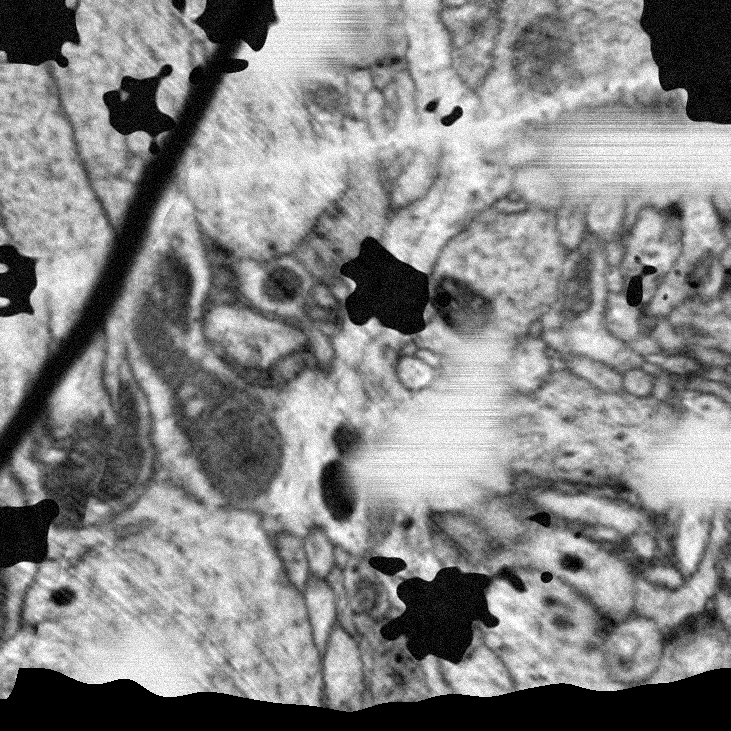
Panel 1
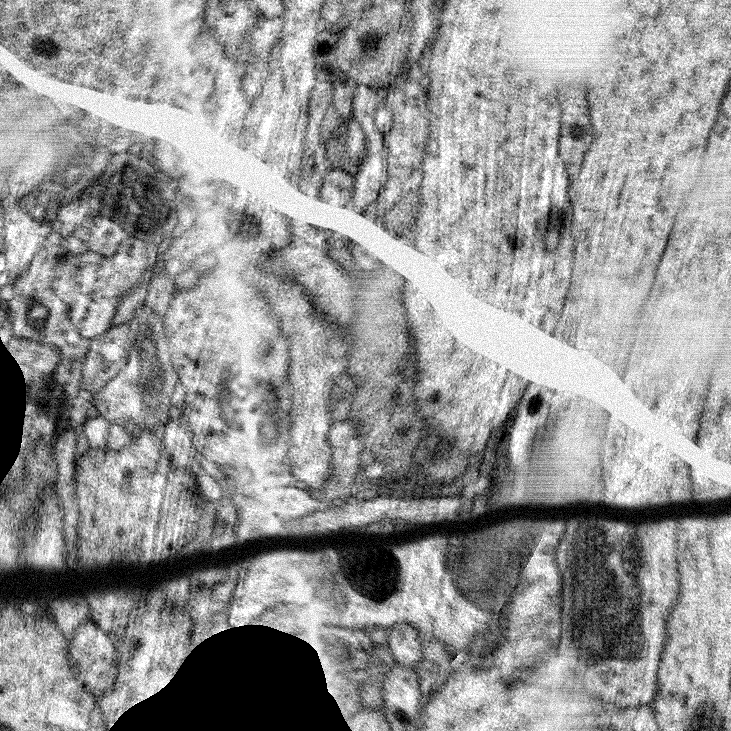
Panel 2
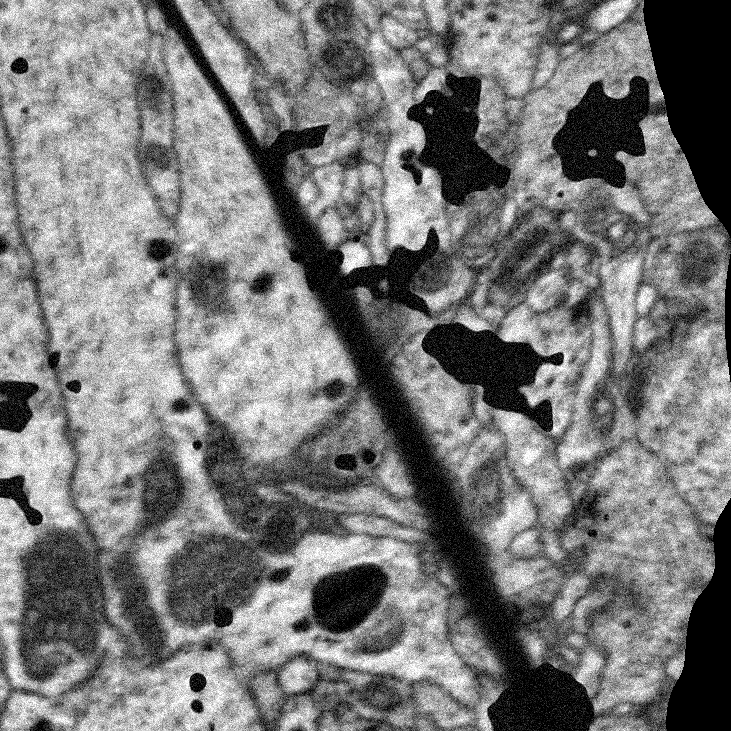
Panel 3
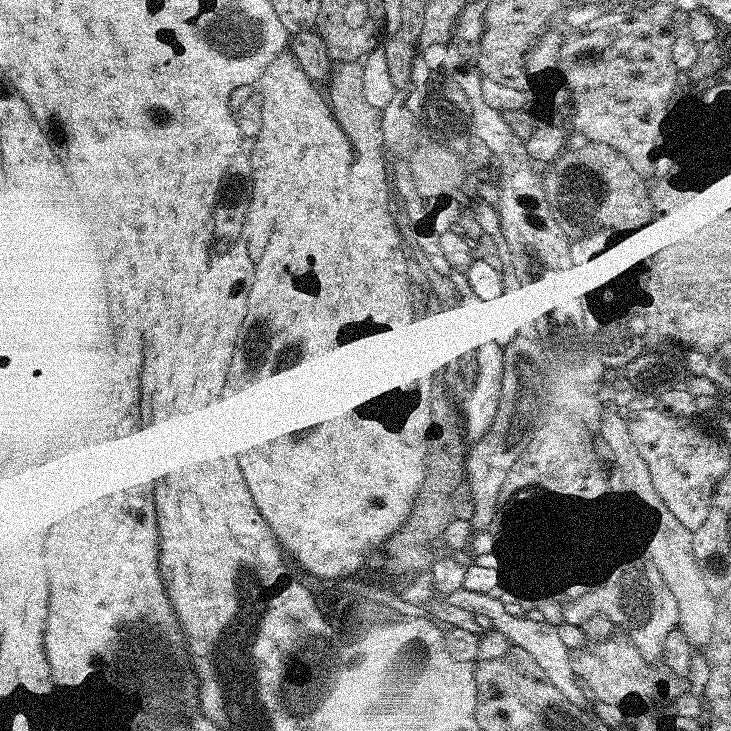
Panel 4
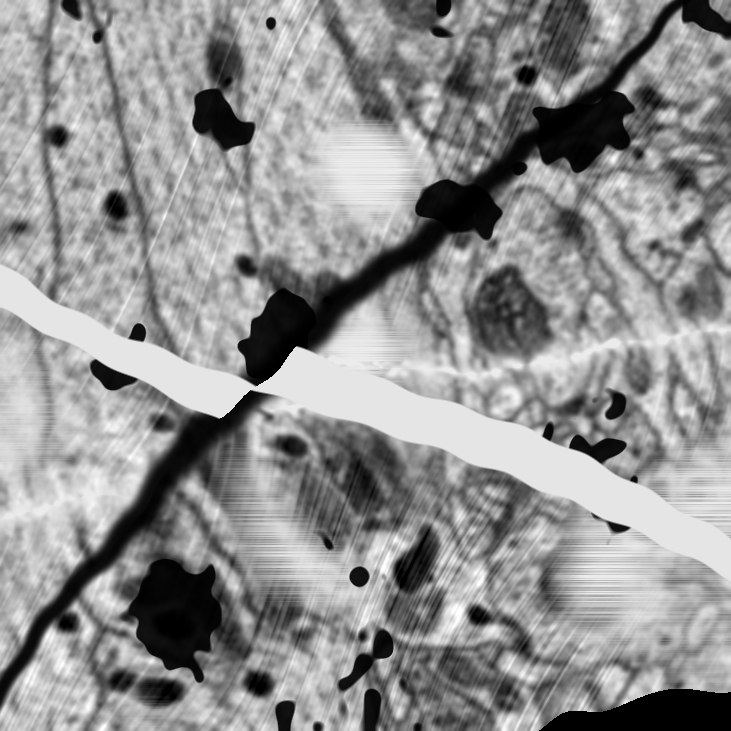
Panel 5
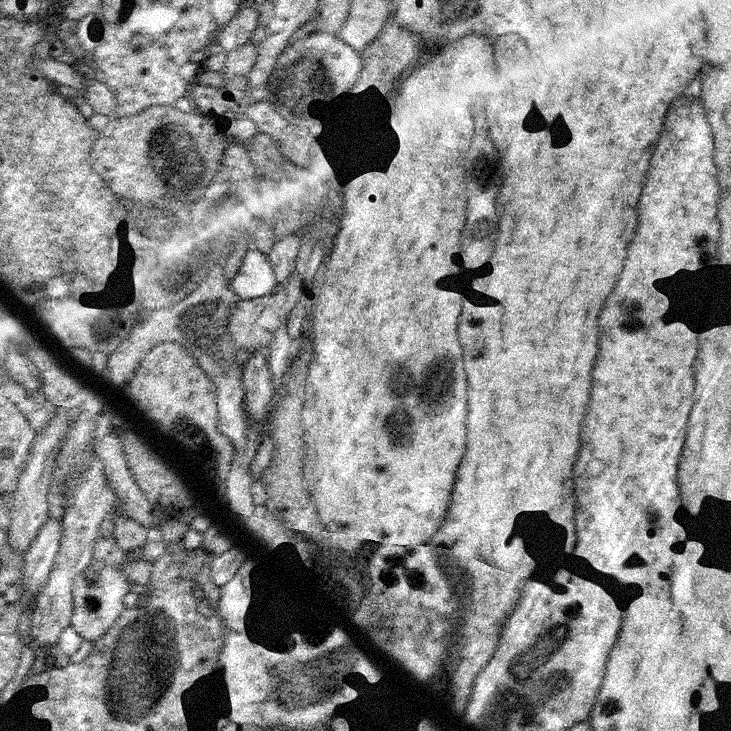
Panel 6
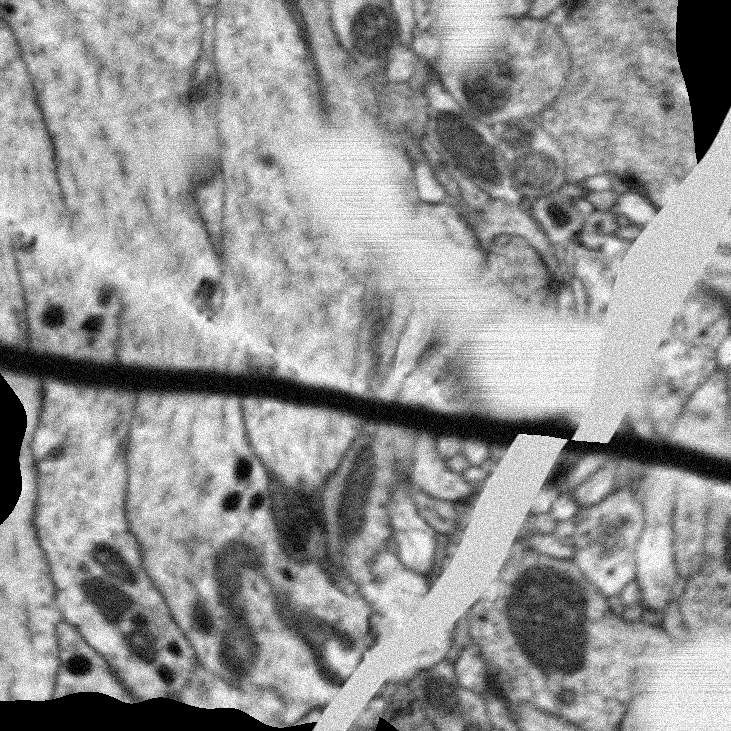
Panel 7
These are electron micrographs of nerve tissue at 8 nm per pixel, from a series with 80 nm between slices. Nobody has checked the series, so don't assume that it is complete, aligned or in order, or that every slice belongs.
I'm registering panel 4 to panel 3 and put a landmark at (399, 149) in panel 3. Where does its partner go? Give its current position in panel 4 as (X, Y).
(518, 195)

